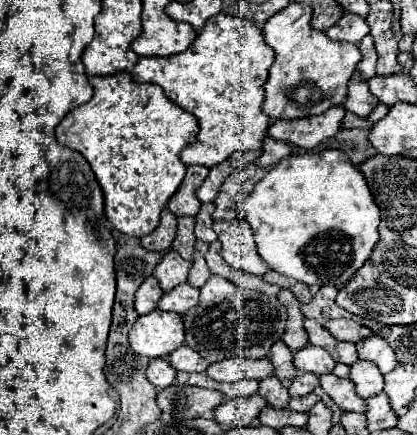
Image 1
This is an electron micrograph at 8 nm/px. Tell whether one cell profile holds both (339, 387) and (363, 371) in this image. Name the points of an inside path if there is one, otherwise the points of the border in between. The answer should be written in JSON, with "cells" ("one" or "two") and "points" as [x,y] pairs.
{"cells":"two","points":[[349,377],[350,380],[352,380],[353,385],[355,386],[356,392],[366,401]]}

